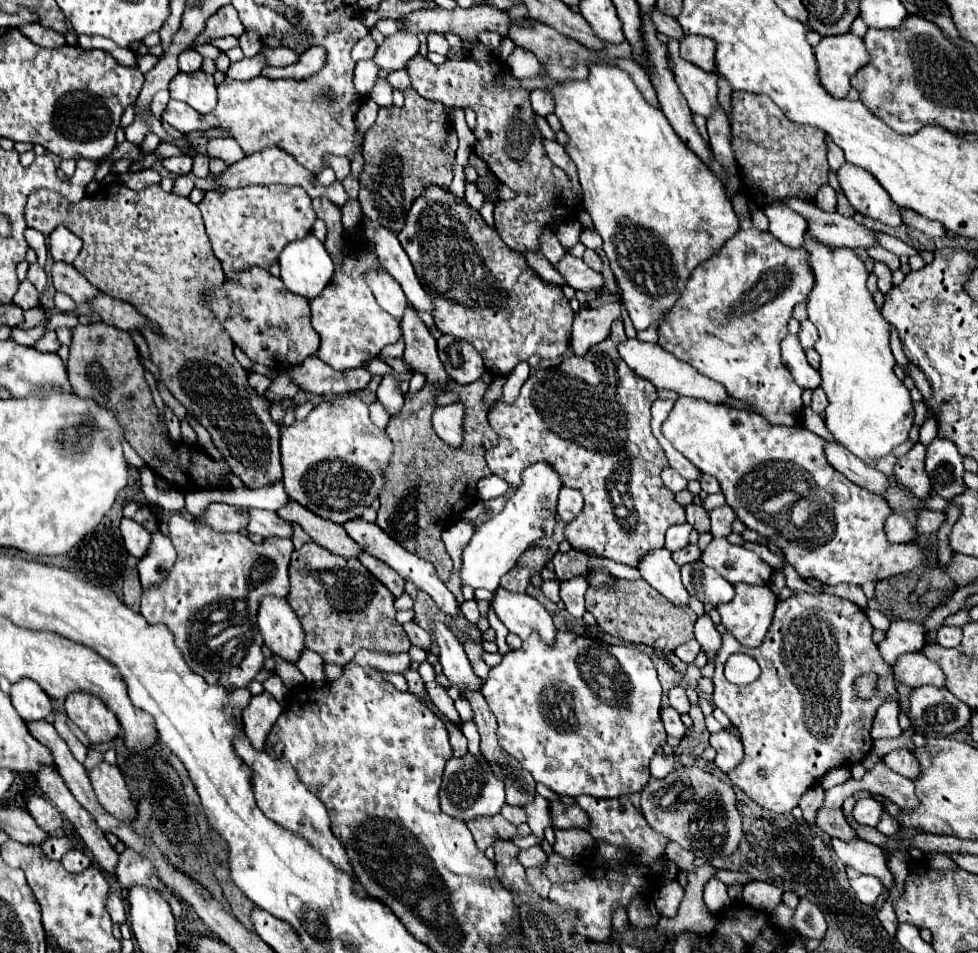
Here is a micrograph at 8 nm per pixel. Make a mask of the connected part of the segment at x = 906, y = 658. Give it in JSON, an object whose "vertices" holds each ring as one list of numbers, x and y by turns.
{"vertices":[[922,651,902,655,892,669,894,669,894,679,910,687,922,687,922,685,932,685,938,689,946,687,944,671,940,671,940,665,928,659]]}

